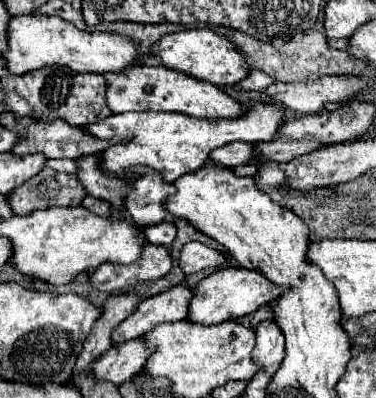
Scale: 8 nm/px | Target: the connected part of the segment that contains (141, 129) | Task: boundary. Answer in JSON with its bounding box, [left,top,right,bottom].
[86,103,284,183]

